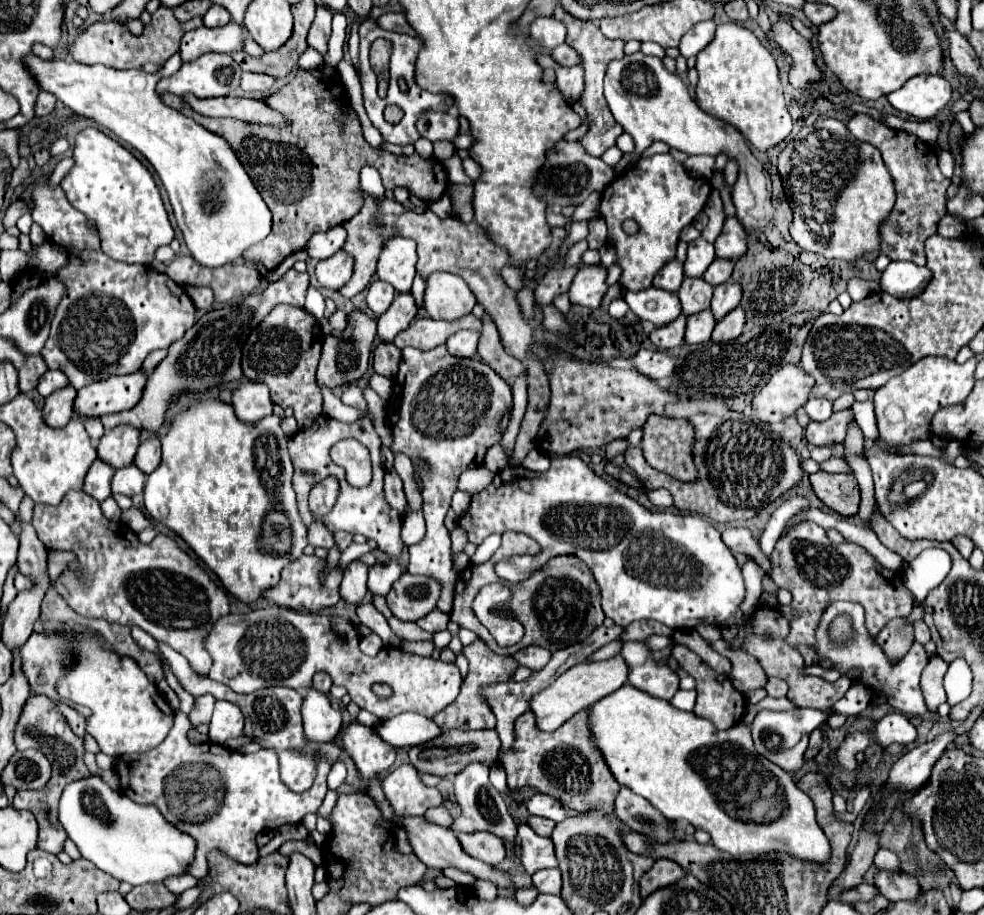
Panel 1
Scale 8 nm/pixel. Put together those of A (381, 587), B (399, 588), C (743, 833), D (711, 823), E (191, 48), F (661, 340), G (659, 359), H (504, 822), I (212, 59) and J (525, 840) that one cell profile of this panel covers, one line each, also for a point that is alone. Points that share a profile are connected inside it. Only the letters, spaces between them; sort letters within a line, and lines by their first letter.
A
B
C D
E
F
G
H
I
J

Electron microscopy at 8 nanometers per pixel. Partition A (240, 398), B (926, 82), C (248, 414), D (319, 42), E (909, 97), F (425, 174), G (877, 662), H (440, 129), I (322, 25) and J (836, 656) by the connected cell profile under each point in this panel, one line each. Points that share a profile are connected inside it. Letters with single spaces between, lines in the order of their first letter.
A C
B E
D I
F
G J
H

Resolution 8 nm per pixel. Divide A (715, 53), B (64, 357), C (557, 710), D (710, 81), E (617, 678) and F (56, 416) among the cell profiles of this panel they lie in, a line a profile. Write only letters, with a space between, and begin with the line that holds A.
A D
B
C E
F

